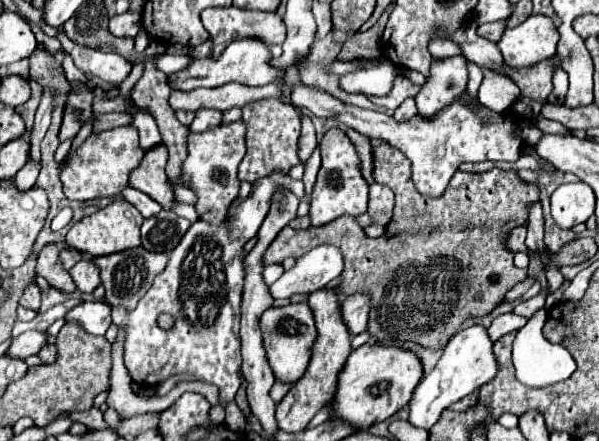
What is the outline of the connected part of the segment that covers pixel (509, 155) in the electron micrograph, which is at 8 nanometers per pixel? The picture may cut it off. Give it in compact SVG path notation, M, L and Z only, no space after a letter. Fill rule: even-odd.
M284 75L276 79L276 83L284 81L284 85L290 89L290 101L294 107L308 109L316 117L332 117L346 127L370 137L370 139L382 139L402 151L410 163L412 163L412 179L422 195L428 197L438 197L444 193L450 177L456 173L460 163L478 163L478 161L516 161L520 157L520 147L524 145L518 137L512 135L512 129L520 121L512 111L508 115L504 113L494 113L482 105L478 105L476 97L464 95L466 103L452 103L444 111L440 111L434 119L422 119L422 117L412 117L406 123L398 123L392 117L378 113L378 111L366 111L354 105L340 103L336 97L308 87L304 83L290 85ZM472 103L478 105L478 111L472 109Z

